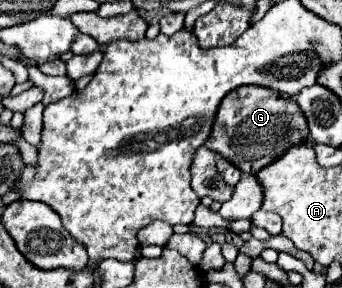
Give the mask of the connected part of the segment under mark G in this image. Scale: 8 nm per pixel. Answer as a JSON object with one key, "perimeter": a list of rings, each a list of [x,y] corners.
{"perimeter":[[[238,87],[224,97],[224,103],[220,103],[212,139],[208,139],[206,147],[226,159],[232,159],[232,163],[236,163],[242,173],[252,175],[280,159],[288,149],[304,145],[306,139],[306,115],[298,103],[292,101],[292,97],[284,97],[282,93],[268,87]]]}

